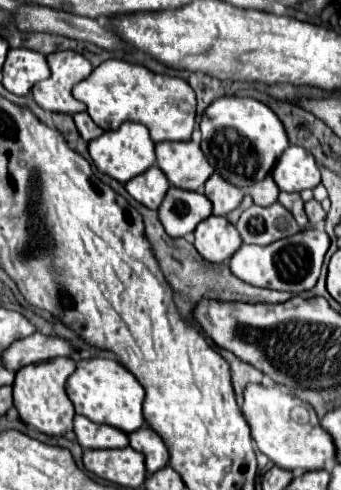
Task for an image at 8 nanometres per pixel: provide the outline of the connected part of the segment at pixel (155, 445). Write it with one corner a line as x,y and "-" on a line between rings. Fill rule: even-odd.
142,426
140,430
132,432
128,438
130,438
130,446
146,456
146,470
150,474
168,466
170,460
168,446
150,426

